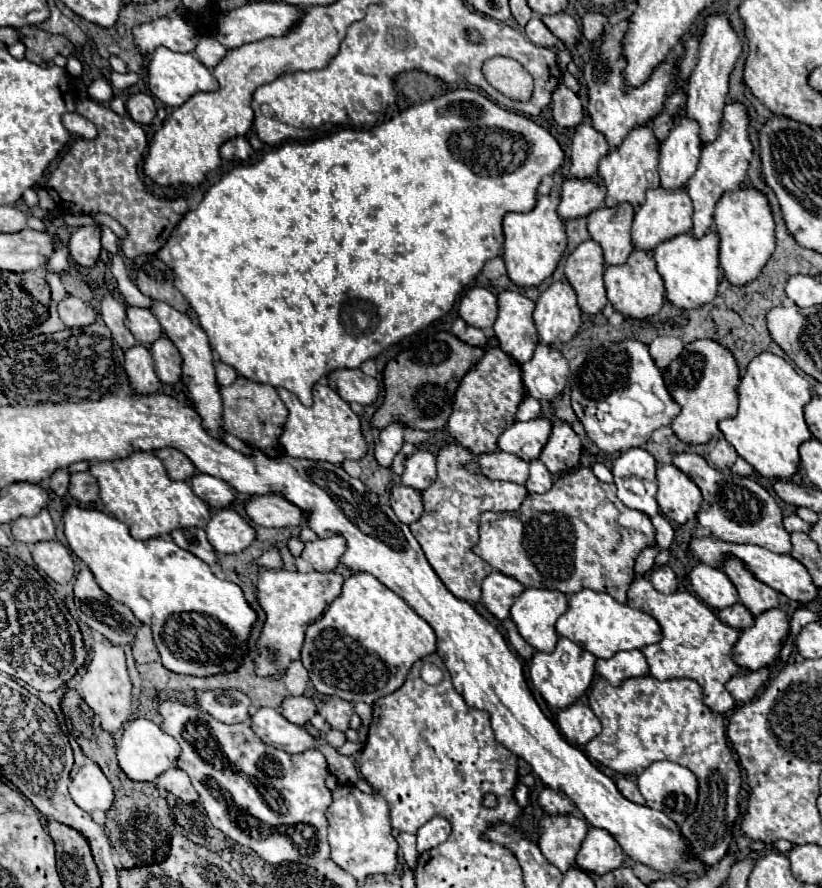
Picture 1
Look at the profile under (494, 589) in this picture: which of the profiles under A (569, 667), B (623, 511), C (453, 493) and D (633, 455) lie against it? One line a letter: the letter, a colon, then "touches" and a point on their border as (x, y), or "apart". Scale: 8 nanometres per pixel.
A: apart
B: touches (510, 576)
C: touches (481, 584)
D: apart

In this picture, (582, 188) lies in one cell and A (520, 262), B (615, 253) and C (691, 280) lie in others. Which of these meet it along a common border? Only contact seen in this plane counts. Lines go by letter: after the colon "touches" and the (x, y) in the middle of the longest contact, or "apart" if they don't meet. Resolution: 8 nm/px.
A: touches (557, 207)
B: touches (595, 209)
C: apart

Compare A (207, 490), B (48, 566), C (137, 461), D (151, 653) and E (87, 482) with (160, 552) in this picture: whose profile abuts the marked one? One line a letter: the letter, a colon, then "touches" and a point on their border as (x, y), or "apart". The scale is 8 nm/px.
A: apart
B: touches (70, 551)
C: touches (128, 527)
D: touches (152, 638)
E: touches (88, 504)

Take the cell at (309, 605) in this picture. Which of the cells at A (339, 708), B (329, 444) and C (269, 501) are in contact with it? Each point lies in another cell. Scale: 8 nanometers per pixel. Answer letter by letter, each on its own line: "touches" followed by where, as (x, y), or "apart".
A: apart
B: apart
C: apart

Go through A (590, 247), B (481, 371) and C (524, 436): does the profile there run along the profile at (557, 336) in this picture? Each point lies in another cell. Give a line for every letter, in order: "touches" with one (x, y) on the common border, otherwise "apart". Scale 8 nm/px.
A: touches (576, 296)
B: apart
C: apart

